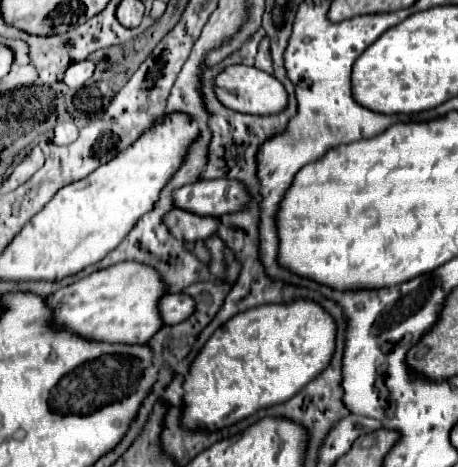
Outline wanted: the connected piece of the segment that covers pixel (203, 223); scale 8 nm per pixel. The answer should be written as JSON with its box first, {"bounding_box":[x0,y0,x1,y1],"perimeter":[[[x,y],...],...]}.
{"bounding_box":[164,208,218,242],"perimeter":[[[172,208],[172,212],[164,216],[164,224],[174,236],[178,236],[178,240],[184,242],[208,240],[218,230],[216,216],[194,216],[190,212],[182,212],[180,208]]]}

